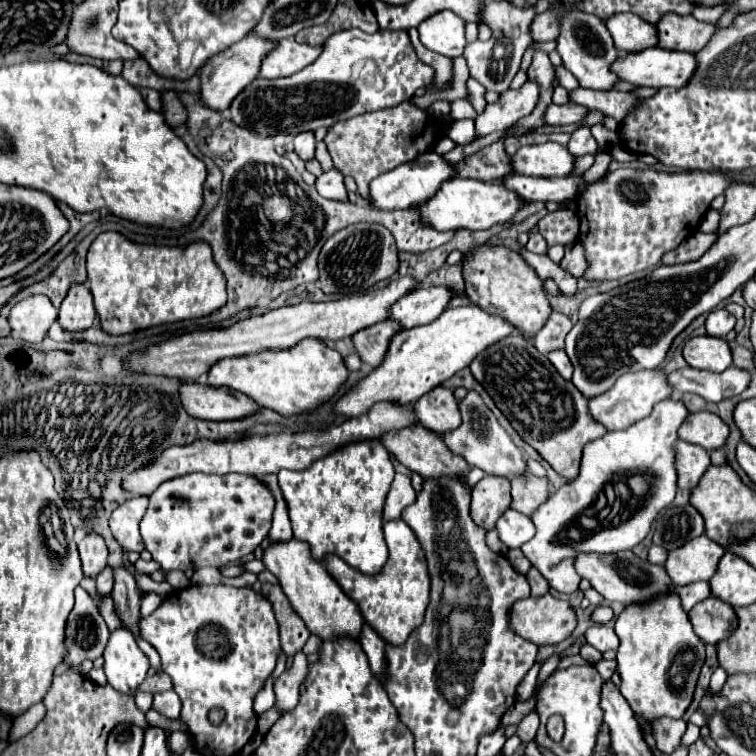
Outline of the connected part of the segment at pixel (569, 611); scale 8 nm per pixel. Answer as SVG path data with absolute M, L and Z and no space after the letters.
M549 593L543 597L527 597L523 601L515 601L515 609L511 609L511 629L527 641L535 645L553 645L567 639L577 625L577 617L573 607L567 601L555 599Z

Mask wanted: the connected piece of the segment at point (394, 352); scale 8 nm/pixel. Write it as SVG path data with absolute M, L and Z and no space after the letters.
M465 305L455 309L449 307L427 325L397 331L391 339L383 363L377 365L367 377L357 381L357 385L347 389L345 395L335 403L333 413L351 419L367 413L373 405L383 401L411 405L421 395L425 395L427 391L431 391L433 387L441 385L445 379L453 377L457 371L467 367L475 359L475 355L481 353L485 347L501 341L513 331L513 325L509 325L497 315L493 317L481 311L477 305Z

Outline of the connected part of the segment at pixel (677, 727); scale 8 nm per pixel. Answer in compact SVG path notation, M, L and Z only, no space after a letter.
M659 717L659 721L653 721L651 727L655 729L655 741L657 749L671 755L681 741L681 735L685 733L687 723L683 719L669 719L669 717Z

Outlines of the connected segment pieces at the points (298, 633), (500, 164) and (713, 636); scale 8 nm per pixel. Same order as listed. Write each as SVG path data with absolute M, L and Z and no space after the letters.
M263 583L261 593L273 603L273 611L275 611L279 631L281 631L281 647L285 655L295 655L297 651L303 649L307 637L311 635L307 633L307 625L303 625L303 619L291 609L291 603L287 601L279 585Z
M503 139L489 147L483 147L475 155L469 155L453 165L455 165L455 177L463 177L463 179L499 181L501 177L513 173L509 155L503 149Z
M707 597L705 601L697 603L691 609L689 619L695 633L705 643L719 643L727 639L735 631L735 625L739 625L735 609L729 603L715 597Z

